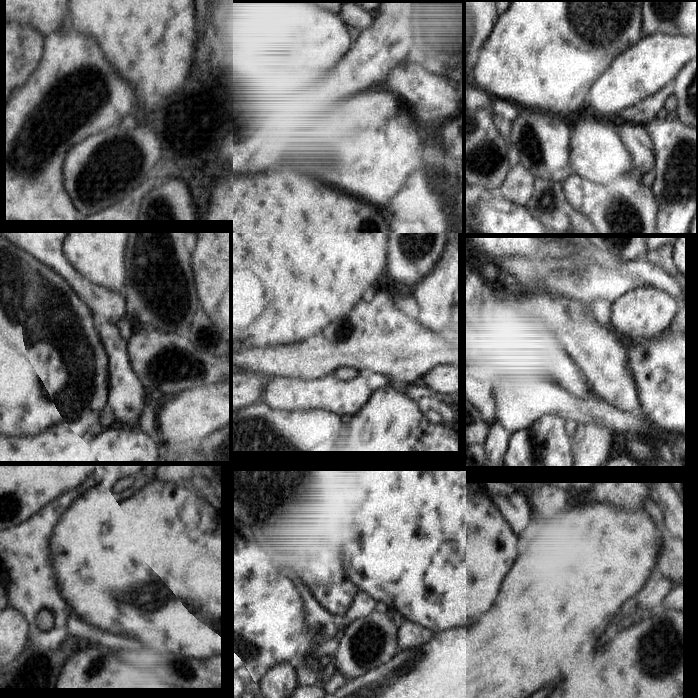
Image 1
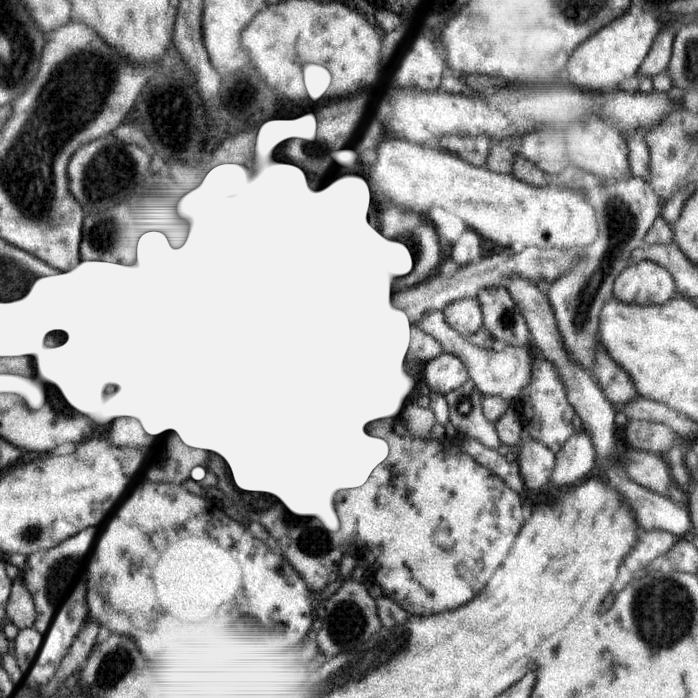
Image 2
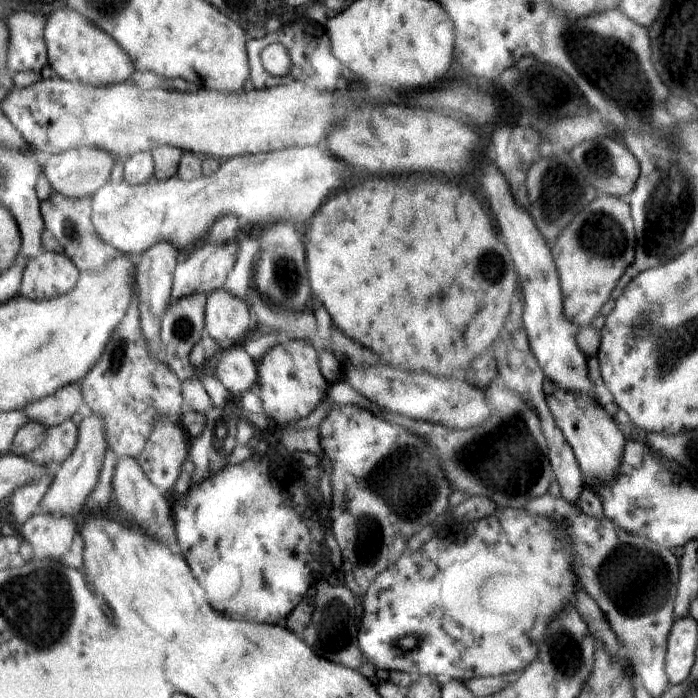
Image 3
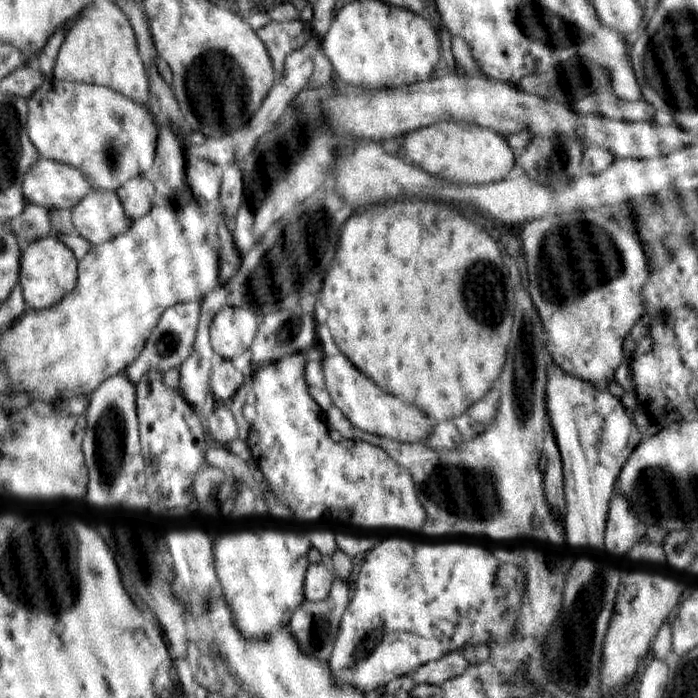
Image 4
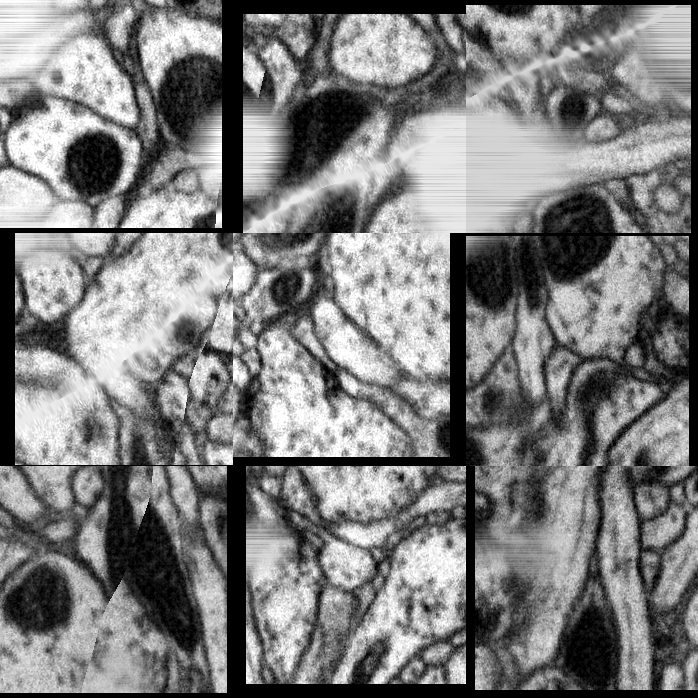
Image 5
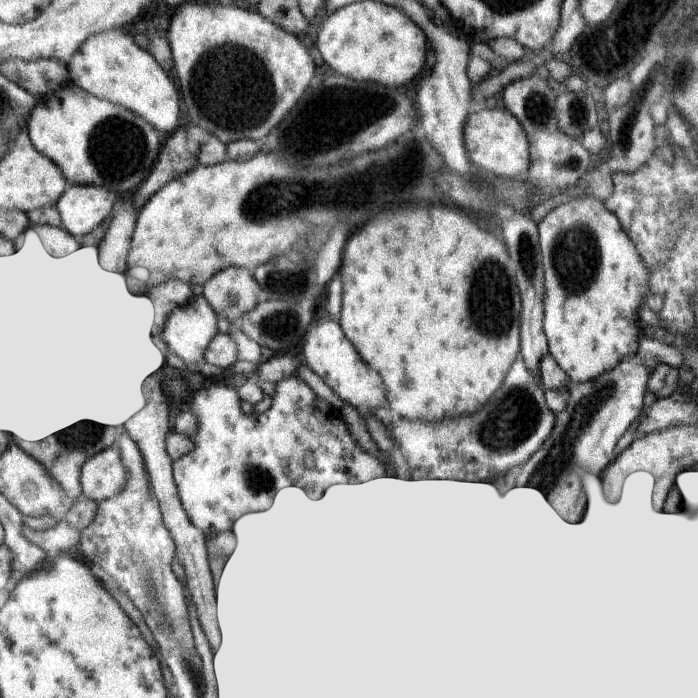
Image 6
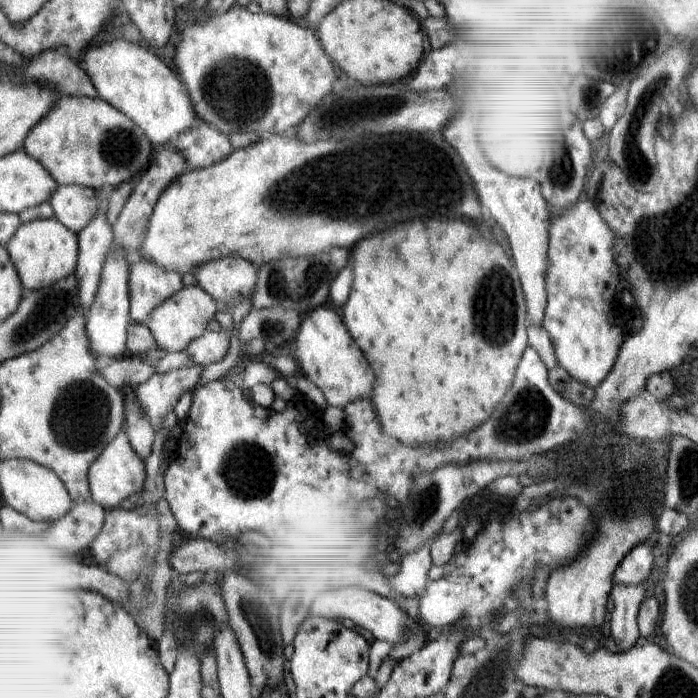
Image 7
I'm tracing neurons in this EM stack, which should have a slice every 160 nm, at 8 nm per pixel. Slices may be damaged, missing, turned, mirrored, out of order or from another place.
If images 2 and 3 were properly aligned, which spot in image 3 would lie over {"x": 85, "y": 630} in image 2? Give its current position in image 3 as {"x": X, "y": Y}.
{"x": 601, "y": 636}

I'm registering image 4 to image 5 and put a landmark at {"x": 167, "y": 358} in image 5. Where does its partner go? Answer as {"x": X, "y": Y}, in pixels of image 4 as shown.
{"x": 146, "y": 367}

